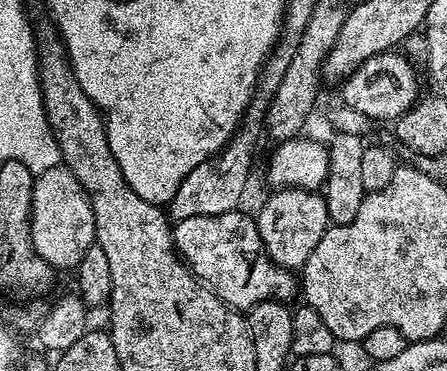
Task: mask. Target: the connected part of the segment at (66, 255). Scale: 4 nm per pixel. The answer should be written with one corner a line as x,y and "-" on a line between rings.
64,164
37,176
32,194
32,247
48,264
62,270
73,270
81,263
86,249
95,244
96,226
92,203
81,189
74,173

